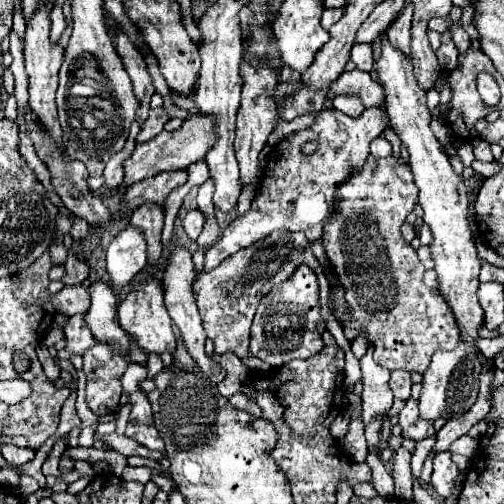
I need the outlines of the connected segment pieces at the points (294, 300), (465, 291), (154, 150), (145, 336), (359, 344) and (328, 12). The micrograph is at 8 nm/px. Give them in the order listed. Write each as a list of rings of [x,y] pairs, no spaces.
[[[300,266],[290,280],[272,288],[256,310],[252,332],[250,332],[250,354],[260,358],[262,362],[278,368],[294,358],[310,358],[318,354],[324,346],[322,332],[326,324],[320,316],[320,300],[318,300],[318,280],[316,274],[308,266]]]
[[[380,34],[380,56],[376,58],[376,72],[386,94],[386,112],[390,124],[396,128],[402,144],[408,148],[410,154],[410,168],[414,174],[414,182],[420,188],[420,206],[424,210],[422,218],[430,226],[434,236],[430,244],[430,254],[434,260],[434,270],[438,274],[438,290],[442,292],[446,304],[450,306],[456,318],[460,340],[466,342],[466,346],[474,346],[474,342],[480,338],[478,330],[484,326],[482,322],[484,310],[476,296],[480,258],[468,228],[468,208],[470,208],[468,188],[462,176],[458,176],[452,170],[448,156],[442,152],[438,140],[430,130],[432,114],[426,108],[426,94],[422,86],[418,86],[418,80],[414,78],[408,56],[402,54],[396,46],[392,46],[386,34]]]
[[[196,114],[196,116],[188,118],[188,120],[184,120],[178,130],[162,132],[156,138],[152,138],[150,142],[138,144],[136,150],[132,152],[132,156],[124,164],[124,182],[134,184],[134,182],[140,182],[140,180],[144,180],[148,176],[158,174],[158,172],[188,168],[190,164],[204,160],[204,154],[210,148],[212,138],[214,138],[214,134],[210,130],[212,130],[210,118],[206,118],[202,114]]]
[[[148,278],[146,282],[138,284],[128,296],[126,300],[120,302],[118,306],[118,322],[122,326],[122,330],[126,330],[126,334],[146,352],[146,354],[158,354],[162,356],[164,352],[174,356],[176,350],[176,336],[172,332],[172,320],[168,316],[168,310],[164,306],[162,300],[162,286],[158,280]]]
[[[360,332],[352,342],[354,342],[354,344],[352,344],[352,352],[354,352],[354,356],[356,356],[356,358],[362,358],[364,352],[366,352],[366,346],[368,346],[368,338],[366,338],[366,334]]]
[[[326,8],[324,14],[322,14],[322,28],[328,30],[334,22],[340,20],[340,16],[342,16],[342,10],[338,10],[338,8]]]

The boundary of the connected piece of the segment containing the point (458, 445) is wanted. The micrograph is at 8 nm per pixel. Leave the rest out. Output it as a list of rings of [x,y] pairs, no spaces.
[[[462,436],[462,438],[458,438],[456,442],[450,444],[452,454],[462,454],[466,458],[474,458],[476,450],[478,450],[478,440],[474,440],[470,436]]]

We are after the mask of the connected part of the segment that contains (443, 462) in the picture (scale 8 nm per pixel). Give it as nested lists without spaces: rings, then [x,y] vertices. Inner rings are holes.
[[[438,452],[434,458],[434,472],[432,472],[432,488],[436,492],[438,498],[446,498],[450,496],[450,490],[454,486],[458,478],[458,468],[452,462],[452,454],[446,452]]]

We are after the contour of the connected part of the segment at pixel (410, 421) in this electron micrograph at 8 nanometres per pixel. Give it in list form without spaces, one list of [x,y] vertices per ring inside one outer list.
[[[406,400],[406,406],[400,412],[400,428],[402,428],[402,436],[404,438],[412,438],[412,440],[424,440],[428,436],[434,434],[434,426],[432,422],[426,422],[418,416],[418,402],[416,400]]]

